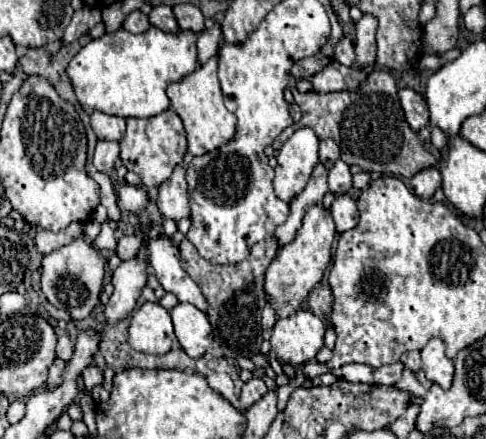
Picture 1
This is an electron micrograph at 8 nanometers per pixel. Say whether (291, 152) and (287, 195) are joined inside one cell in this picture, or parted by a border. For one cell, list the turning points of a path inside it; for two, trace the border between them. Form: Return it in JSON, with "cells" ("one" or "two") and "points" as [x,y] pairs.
{"cells":"one","points":[[287,184]]}

